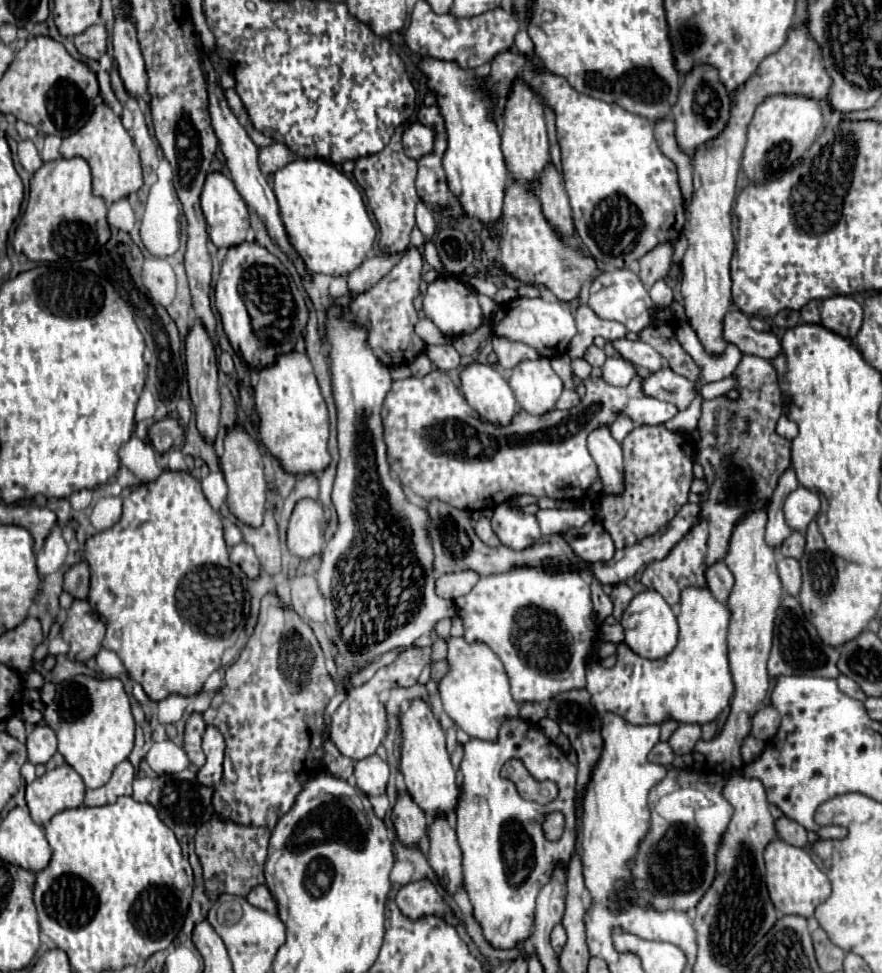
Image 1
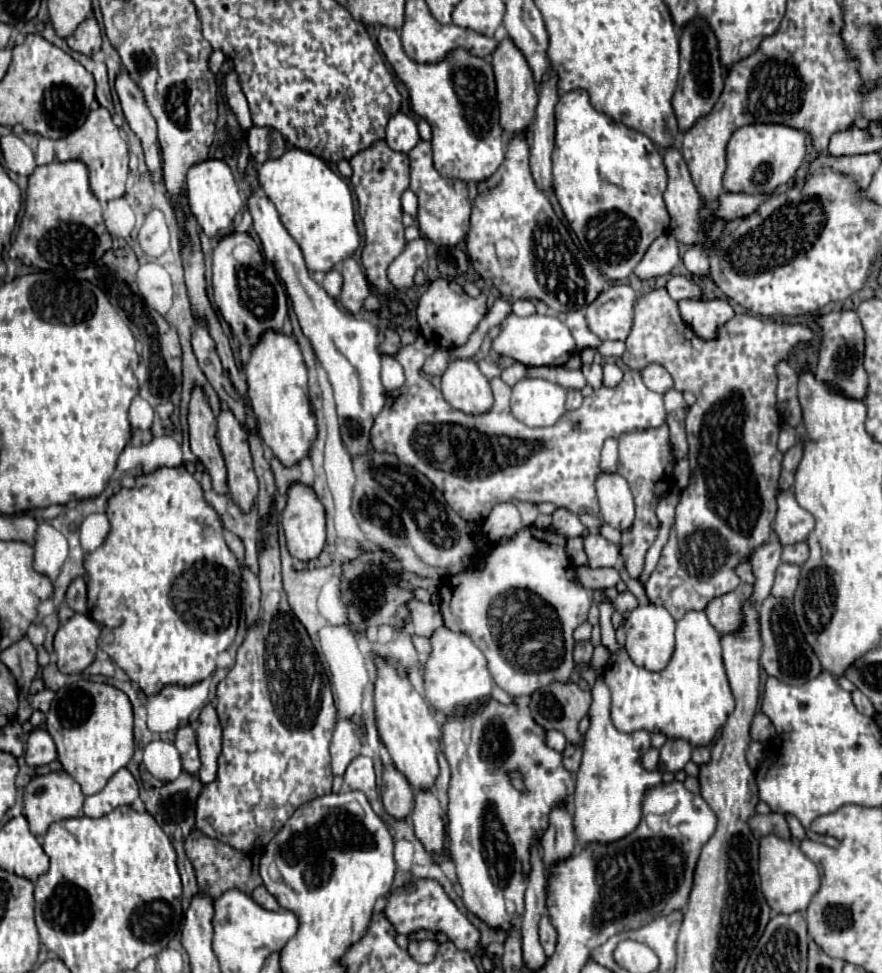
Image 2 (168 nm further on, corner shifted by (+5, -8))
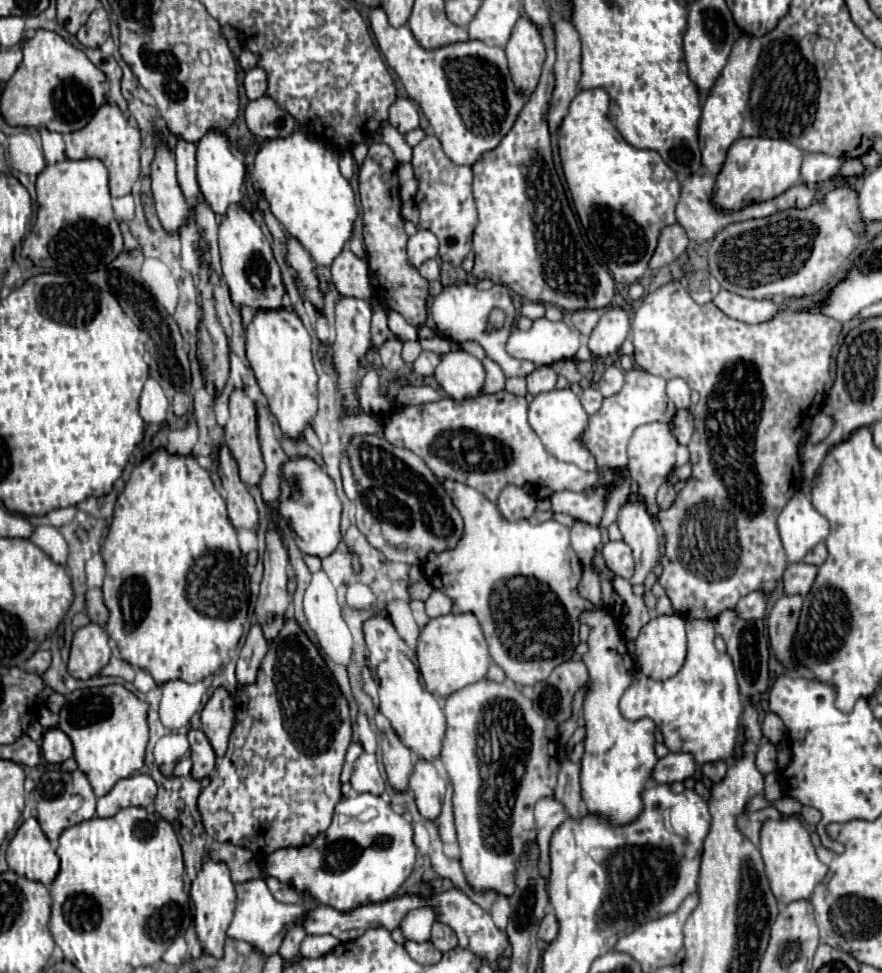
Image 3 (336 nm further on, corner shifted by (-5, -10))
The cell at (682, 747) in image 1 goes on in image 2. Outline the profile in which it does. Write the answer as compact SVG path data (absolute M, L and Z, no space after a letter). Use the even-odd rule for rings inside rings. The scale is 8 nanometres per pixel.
M668 739L660 747L660 765L658 765L658 771L676 773L676 771L684 769L684 765L690 761L690 755L692 755L690 743L682 741L682 739L676 739L676 741Z

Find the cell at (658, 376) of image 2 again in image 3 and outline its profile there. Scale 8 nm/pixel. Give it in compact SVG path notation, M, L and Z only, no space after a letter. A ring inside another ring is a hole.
M676 377L666 383L666 395L670 401L680 409L680 407L690 407L690 387L684 379Z

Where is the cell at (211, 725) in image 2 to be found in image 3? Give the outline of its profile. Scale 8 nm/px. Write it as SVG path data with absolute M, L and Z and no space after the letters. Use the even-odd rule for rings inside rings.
M216 689L202 711L202 731L214 747L216 757L224 757L234 725L234 701L226 689Z

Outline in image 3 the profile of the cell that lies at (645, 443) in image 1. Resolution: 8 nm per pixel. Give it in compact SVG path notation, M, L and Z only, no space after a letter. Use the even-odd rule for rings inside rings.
M648 423L644 427L638 427L628 443L628 471L632 475L632 481L638 485L638 493L646 503L648 515L652 521L658 521L658 505L656 505L656 491L662 483L668 481L670 473L674 471L674 461L676 461L676 447L678 441L672 435L670 425L666 423Z

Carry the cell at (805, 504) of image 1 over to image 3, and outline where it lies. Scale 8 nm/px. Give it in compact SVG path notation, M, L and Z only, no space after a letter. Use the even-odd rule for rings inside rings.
M798 491L782 509L778 531L788 561L796 563L828 537L828 521L812 507L808 495Z

